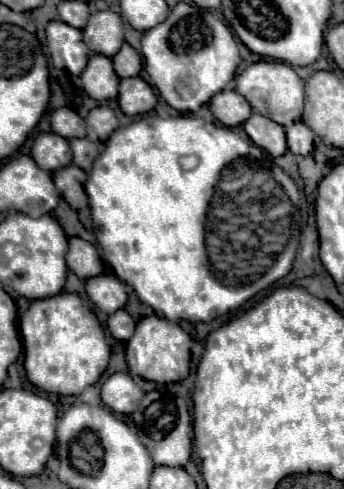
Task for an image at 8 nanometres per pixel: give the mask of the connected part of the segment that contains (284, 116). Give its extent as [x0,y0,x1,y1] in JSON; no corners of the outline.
[237,61,303,125]

